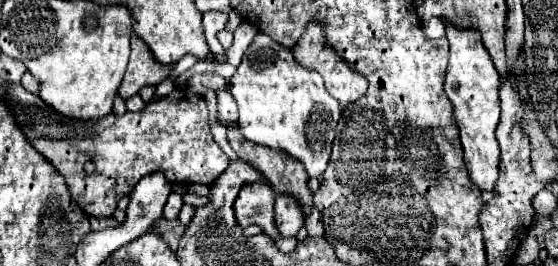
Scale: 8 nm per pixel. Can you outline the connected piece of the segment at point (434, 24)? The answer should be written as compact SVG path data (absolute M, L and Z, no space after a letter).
M431 18L423 24L423 34L431 40L439 40L445 36L445 24L439 18Z

